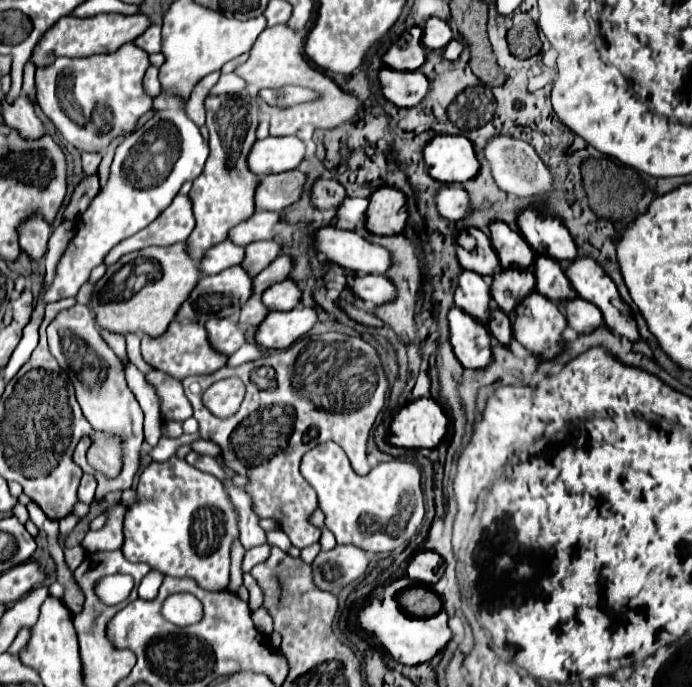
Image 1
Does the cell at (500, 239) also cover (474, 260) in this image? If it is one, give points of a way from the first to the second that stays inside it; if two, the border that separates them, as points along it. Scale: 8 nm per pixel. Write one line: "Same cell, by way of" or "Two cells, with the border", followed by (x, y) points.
Two cells, with the border (487, 231), (491, 245), (493, 246), (495, 253), (497, 253), (497, 257), (499, 258), (500, 268)

